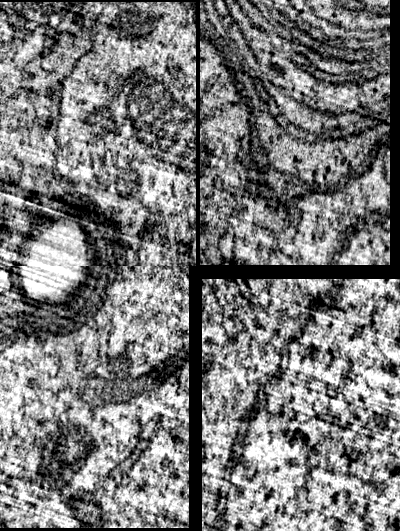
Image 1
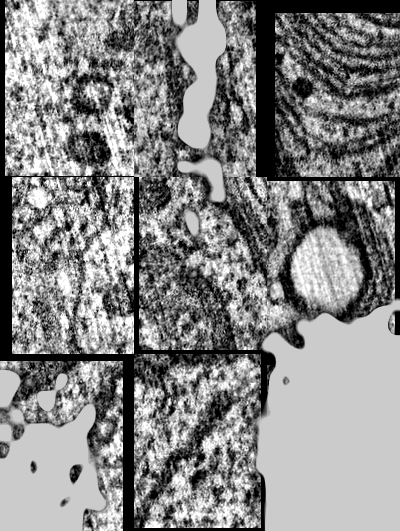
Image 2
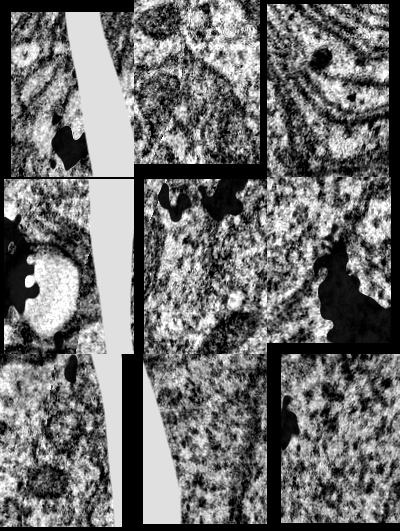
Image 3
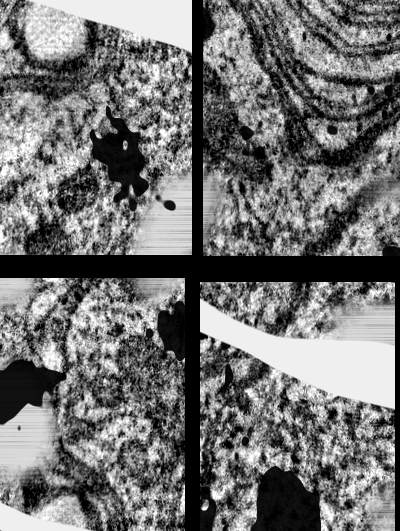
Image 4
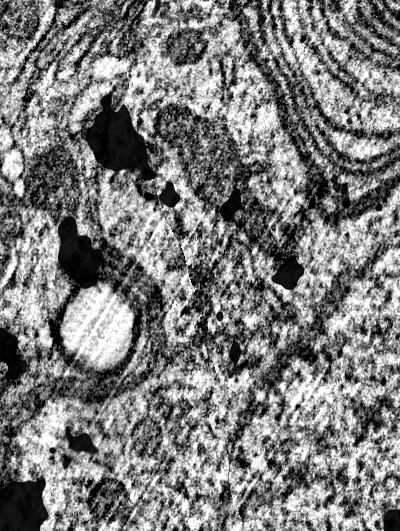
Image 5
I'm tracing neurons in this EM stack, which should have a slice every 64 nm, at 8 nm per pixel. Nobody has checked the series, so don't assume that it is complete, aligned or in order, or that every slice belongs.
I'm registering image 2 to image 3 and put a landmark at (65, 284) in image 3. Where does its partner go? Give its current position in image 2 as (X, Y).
(349, 266)

